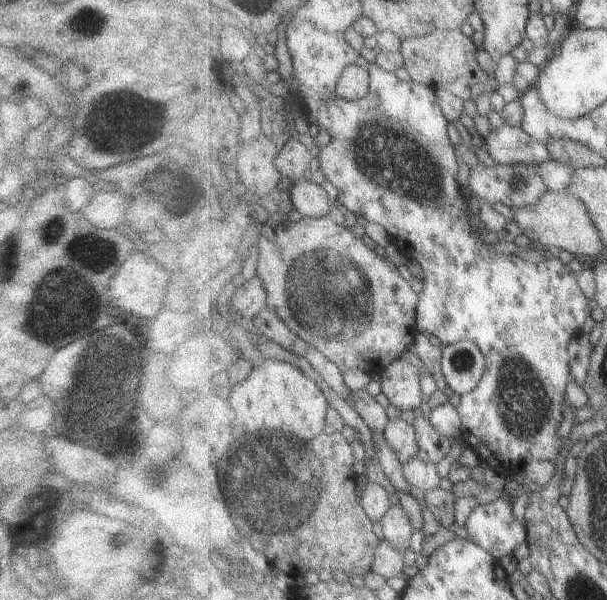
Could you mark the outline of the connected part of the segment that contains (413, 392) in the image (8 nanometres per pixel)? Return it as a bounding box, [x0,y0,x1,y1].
[381,359,427,413]

